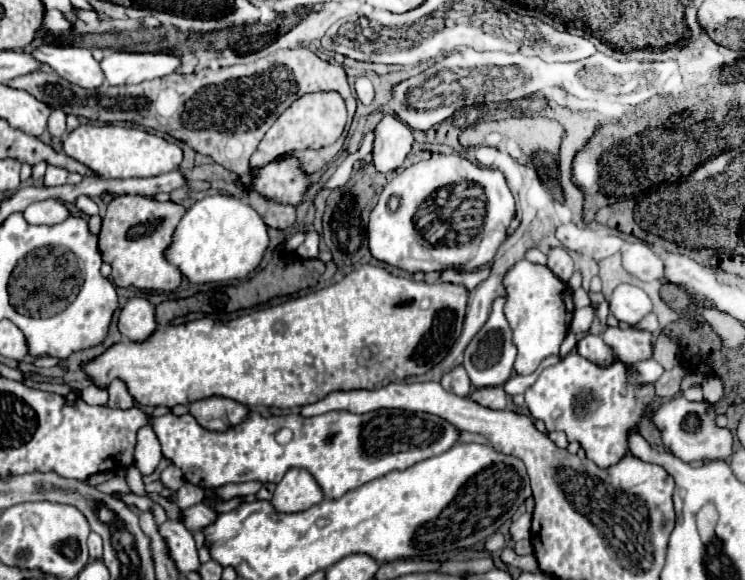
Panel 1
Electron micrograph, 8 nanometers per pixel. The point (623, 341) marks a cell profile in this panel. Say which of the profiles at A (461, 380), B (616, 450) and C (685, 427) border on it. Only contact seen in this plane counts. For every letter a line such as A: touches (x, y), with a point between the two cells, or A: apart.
A: apart
B: touches (621, 360)
C: apart

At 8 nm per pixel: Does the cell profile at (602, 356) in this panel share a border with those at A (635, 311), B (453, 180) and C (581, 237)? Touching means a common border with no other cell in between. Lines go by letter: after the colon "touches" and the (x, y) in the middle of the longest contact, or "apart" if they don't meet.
A: apart
B: apart
C: apart

